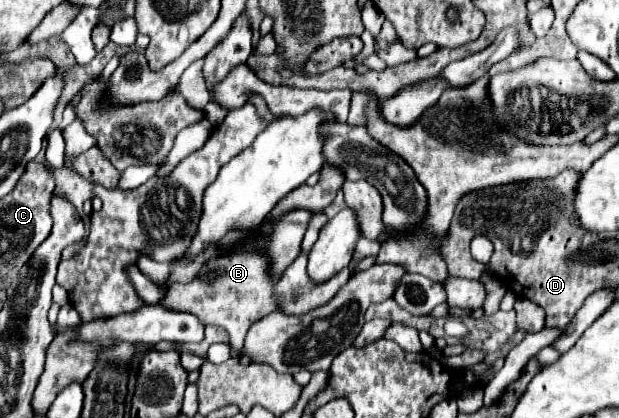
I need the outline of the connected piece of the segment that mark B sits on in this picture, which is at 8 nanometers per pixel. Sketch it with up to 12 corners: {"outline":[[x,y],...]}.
{"outline":[[253,249],[207,261],[163,305],[223,327],[233,349],[277,309]]}

